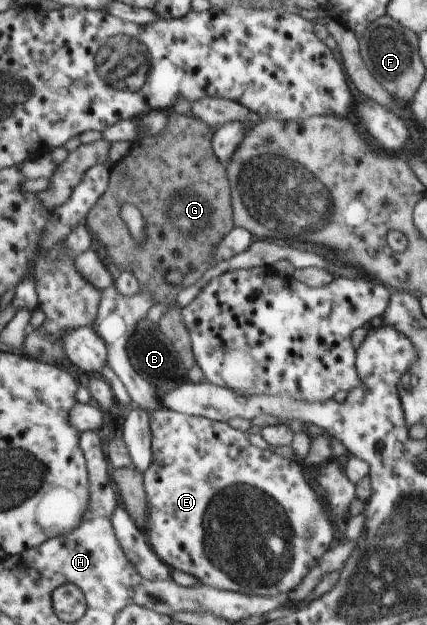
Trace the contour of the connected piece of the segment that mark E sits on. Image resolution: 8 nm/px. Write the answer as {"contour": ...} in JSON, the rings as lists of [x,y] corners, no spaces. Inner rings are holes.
{"contour":[[[166,409],[156,410],[148,415],[153,459],[146,471],[141,473],[145,493],[145,524],[143,526],[148,536],[148,543],[151,543],[156,555],[159,555],[160,559],[168,564],[168,567],[188,573],[196,578],[198,584],[217,590],[266,597],[276,594],[286,595],[294,590],[310,573],[311,567],[314,567],[315,563],[327,553],[328,545],[332,541],[330,521],[326,513],[322,511],[322,503],[312,491],[312,487],[308,489],[308,483],[302,477],[302,469],[296,463],[286,461],[285,458],[274,454],[272,449],[260,450],[250,445],[246,433],[233,429],[226,422],[217,422],[200,416],[186,416],[183,413]]]}

